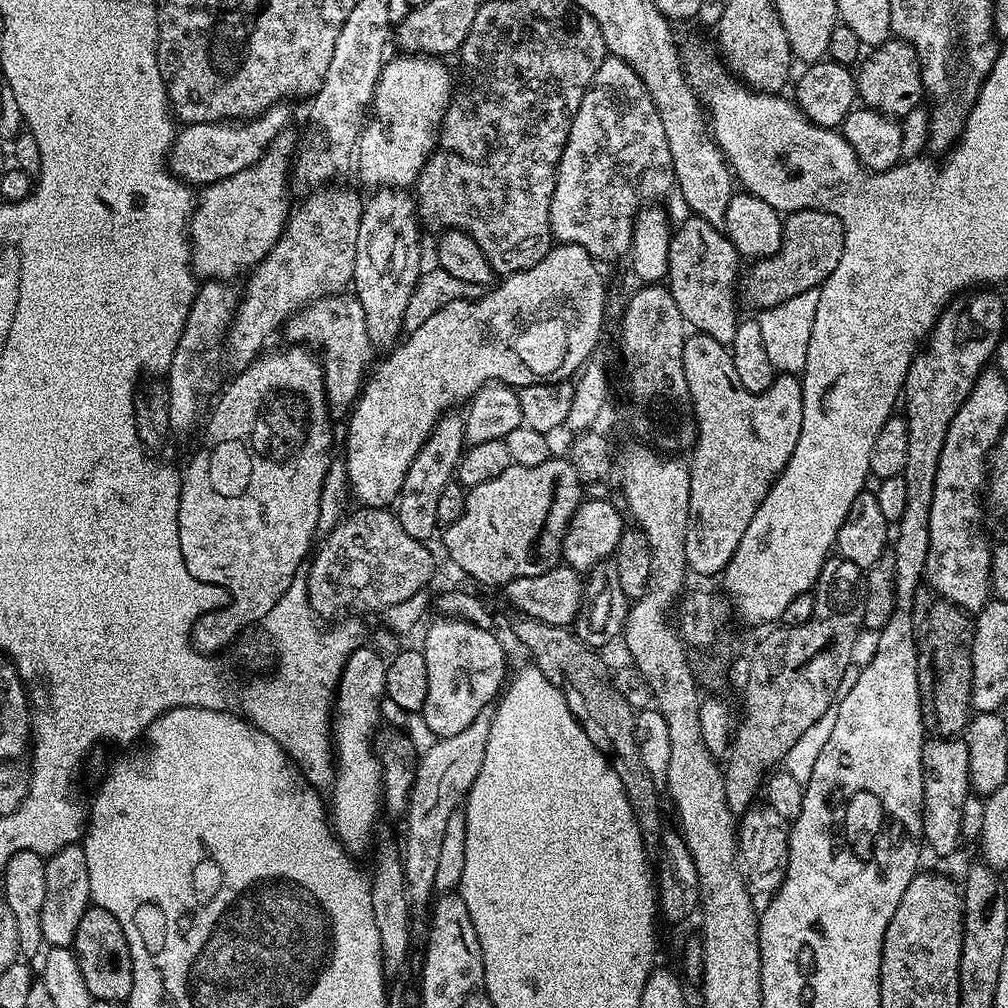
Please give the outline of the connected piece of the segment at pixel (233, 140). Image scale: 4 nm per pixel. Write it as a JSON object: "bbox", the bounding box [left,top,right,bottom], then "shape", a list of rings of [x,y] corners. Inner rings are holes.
{"bbox":[168,103,288,186],"shape":[[[287,103],[275,104],[261,116],[254,116],[243,122],[221,122],[218,124],[185,124],[176,133],[172,148],[168,152],[168,166],[173,176],[189,186],[207,186],[214,182],[222,182],[222,178],[230,178],[250,166],[254,166],[264,156],[264,152],[276,141],[276,137],[285,131],[288,124]]]}

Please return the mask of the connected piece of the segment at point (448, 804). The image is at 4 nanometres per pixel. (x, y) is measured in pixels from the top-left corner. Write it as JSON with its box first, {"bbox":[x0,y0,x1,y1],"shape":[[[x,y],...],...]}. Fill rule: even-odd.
{"bbox":[402,708,493,925],"shape":[[[483,708],[456,736],[436,738],[428,749],[423,749],[418,763],[415,765],[416,777],[412,783],[412,793],[408,795],[408,806],[404,828],[408,837],[402,843],[402,859],[404,861],[404,886],[410,901],[410,920],[413,925],[425,923],[426,913],[434,900],[436,887],[434,877],[438,867],[442,834],[450,814],[454,814],[463,805],[468,792],[474,786],[474,778],[478,778],[478,770],[482,770],[482,758],[486,758],[486,742],[490,742],[490,726],[493,709]]]}

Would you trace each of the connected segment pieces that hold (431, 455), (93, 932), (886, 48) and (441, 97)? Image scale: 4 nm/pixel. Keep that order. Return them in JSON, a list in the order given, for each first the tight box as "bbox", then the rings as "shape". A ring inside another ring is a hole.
[{"bbox":[394,414,464,541],"shape":[[[445,414],[432,427],[430,438],[418,450],[414,462],[410,462],[410,470],[406,470],[406,478],[400,487],[400,494],[394,501],[394,511],[402,530],[415,540],[431,541],[431,536],[438,532],[438,498],[442,489],[453,483],[460,456],[464,453],[464,416]]]},{"bbox":[74,907,134,1001],"shape":[[[88,907],[86,914],[82,914],[82,922],[78,922],[74,951],[78,958],[78,966],[82,966],[82,978],[86,978],[86,986],[93,998],[127,1001],[134,986],[134,966],[126,934],[122,934],[122,926],[118,926],[118,918],[114,918],[110,910]]]},{"bbox":[855,38,926,118],"shape":[[[891,38],[871,54],[873,56],[868,61],[865,59],[859,65],[860,72],[858,68],[855,73],[859,99],[867,107],[893,118],[902,118],[906,114],[910,114],[910,110],[921,107],[926,93],[920,73],[920,59],[916,57],[914,46],[910,46],[899,38]]]},{"bbox":[358,54,454,190],"shape":[[[396,54],[389,59],[380,71],[376,89],[372,95],[370,115],[367,117],[358,141],[358,168],[360,164],[360,180],[369,184],[369,189],[377,190],[385,186],[408,190],[420,177],[424,163],[432,155],[436,147],[436,137],[440,131],[440,122],[452,99],[454,80],[448,73],[443,59],[423,54]]]}]

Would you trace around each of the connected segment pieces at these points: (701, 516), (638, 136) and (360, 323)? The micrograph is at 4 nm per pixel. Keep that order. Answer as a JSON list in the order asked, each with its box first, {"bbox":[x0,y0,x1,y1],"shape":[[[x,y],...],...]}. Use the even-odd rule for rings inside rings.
[{"bbox":[682,334,802,576],"shape":[[[692,334],[684,341],[682,362],[686,370],[686,386],[692,399],[692,413],[696,415],[696,442],[691,449],[690,467],[690,522],[686,522],[686,562],[689,573],[712,576],[723,573],[750,518],[766,498],[773,482],[790,462],[794,446],[798,446],[798,434],[802,430],[802,384],[795,375],[780,374],[772,385],[759,394],[746,390],[738,382],[738,370],[734,370],[731,351],[714,338]]]},{"bbox":[550,55,676,261],"shape":[[[614,55],[604,57],[598,74],[582,98],[582,106],[572,119],[570,134],[556,167],[554,194],[550,202],[550,226],[553,237],[561,244],[582,246],[601,261],[622,257],[632,246],[632,227],[640,210],[667,197],[676,183],[670,146],[666,142],[666,129],[658,118],[656,104],[650,98],[642,78],[626,62]]]},{"bbox":[287,294,374,413],"shape":[[[352,294],[321,296],[319,300],[297,308],[288,317],[287,328],[288,336],[292,339],[289,341],[293,345],[315,346],[318,349],[319,359],[324,365],[324,392],[328,396],[329,409],[333,413],[347,413],[360,395],[374,355],[372,343],[366,334],[366,318],[359,300]]]}]

